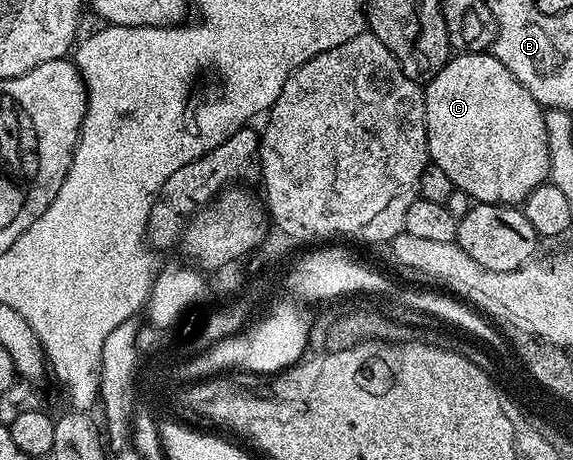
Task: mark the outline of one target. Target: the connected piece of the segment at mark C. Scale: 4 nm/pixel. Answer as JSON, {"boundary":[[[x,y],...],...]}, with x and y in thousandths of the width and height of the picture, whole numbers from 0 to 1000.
{"boundary":[[[798,115],[785,126],[784,139],[775,146],[764,163],[747,174],[742,200],[742,270],[745,272],[745,307],[749,309],[749,343],[754,354],[766,359],[780,385],[787,385],[792,409],[806,415],[820,435],[836,441],[878,441],[883,446],[909,446],[941,400],[953,396],[958,383],[958,328],[955,272],[951,248],[942,224],[904,172],[871,133],[859,115]]]}

